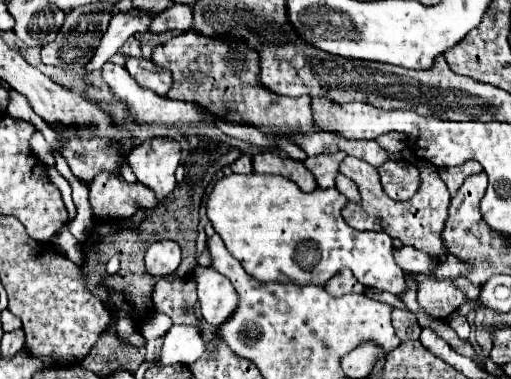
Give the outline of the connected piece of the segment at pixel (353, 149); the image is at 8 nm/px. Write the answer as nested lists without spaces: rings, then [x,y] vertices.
[[[185,31],[179,33],[177,37],[165,41],[163,45],[157,45],[153,49],[153,63],[157,63],[163,69],[169,69],[173,73],[173,87],[167,93],[167,97],[177,99],[177,101],[195,101],[201,107],[205,107],[209,113],[213,113],[217,119],[233,119],[235,123],[241,125],[253,125],[257,129],[281,129],[285,133],[293,133],[295,135],[295,143],[309,155],[321,155],[321,153],[335,153],[335,151],[345,151],[351,157],[363,159],[369,165],[373,165],[375,169],[381,167],[385,161],[403,161],[403,155],[389,155],[387,151],[383,151],[379,147],[379,143],[375,141],[347,141],[347,139],[339,139],[335,135],[329,133],[319,133],[315,131],[315,127],[311,125],[311,97],[279,97],[275,93],[271,93],[269,89],[259,85],[259,55],[251,49],[245,47],[245,43],[241,41],[229,41],[229,39],[209,39],[203,35],[197,35],[195,31]]]

